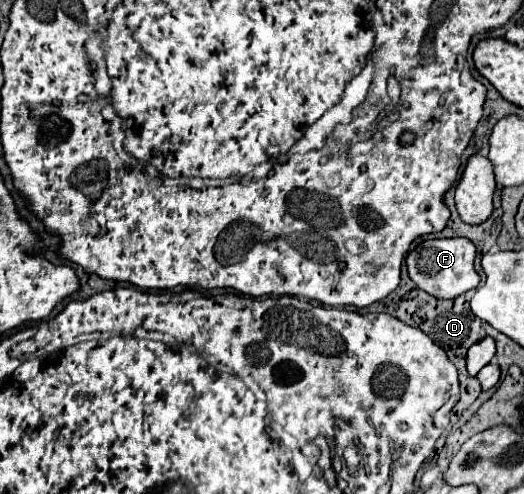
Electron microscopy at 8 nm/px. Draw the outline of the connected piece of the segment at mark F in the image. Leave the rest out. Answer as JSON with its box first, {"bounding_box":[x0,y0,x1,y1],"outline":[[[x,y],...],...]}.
{"bounding_box":[407,237,479,299],"outline":[[[455,237],[455,239],[433,239],[421,243],[413,249],[407,257],[409,277],[417,283],[419,289],[427,291],[437,299],[453,299],[461,293],[479,287],[479,275],[473,269],[475,259],[475,245],[469,239]]]}

